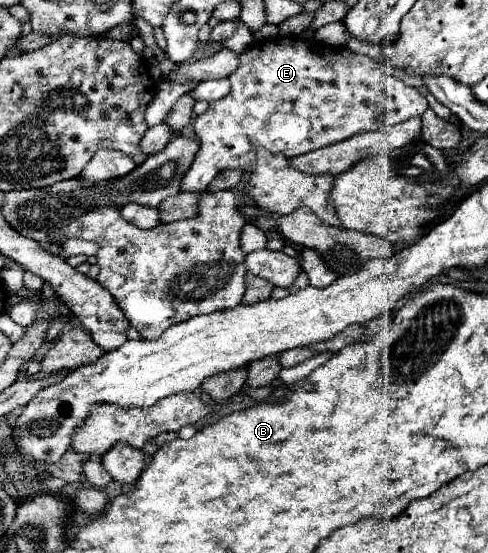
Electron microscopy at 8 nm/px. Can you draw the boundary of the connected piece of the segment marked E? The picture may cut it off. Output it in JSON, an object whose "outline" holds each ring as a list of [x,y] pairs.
{"outline":[[[296,36],[260,40],[260,44],[254,42],[246,52],[240,54],[240,64],[236,72],[230,74],[230,82],[230,94],[218,102],[210,102],[208,110],[194,122],[200,150],[188,172],[182,176],[182,192],[204,192],[212,178],[224,168],[240,168],[248,172],[256,160],[254,146],[262,146],[274,154],[292,158],[348,140],[362,132],[374,132],[406,122],[408,118],[420,118],[428,108],[426,98],[416,88],[406,86],[400,78],[386,72],[386,64],[362,54],[354,54],[346,48],[324,50]]]}

